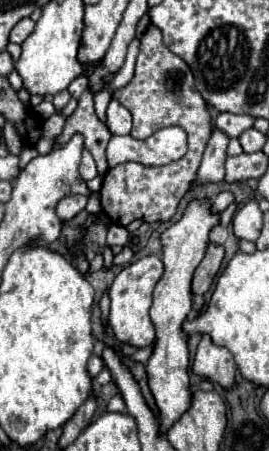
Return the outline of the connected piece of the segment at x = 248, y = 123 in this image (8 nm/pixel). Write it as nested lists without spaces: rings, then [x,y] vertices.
[[[219,113],[215,119],[215,127],[223,131],[229,139],[239,137],[243,131],[253,127],[253,117],[251,115],[233,115],[233,113]]]

